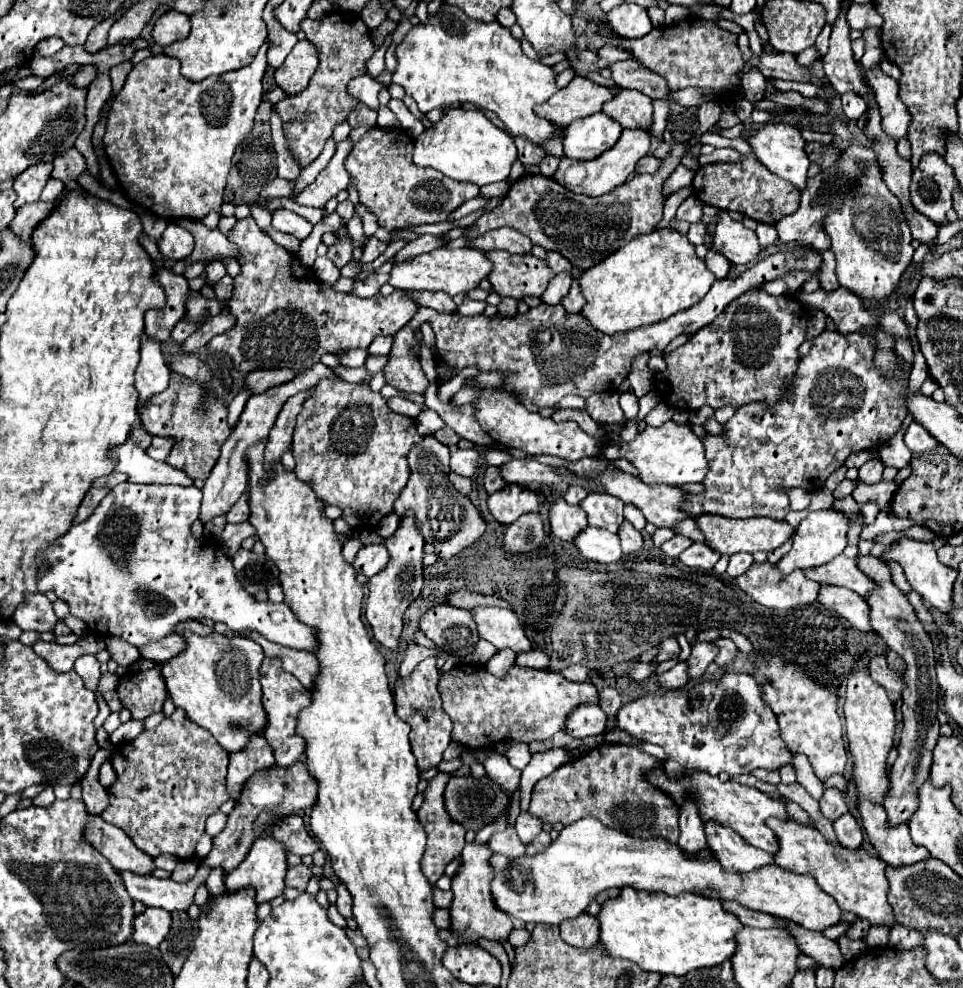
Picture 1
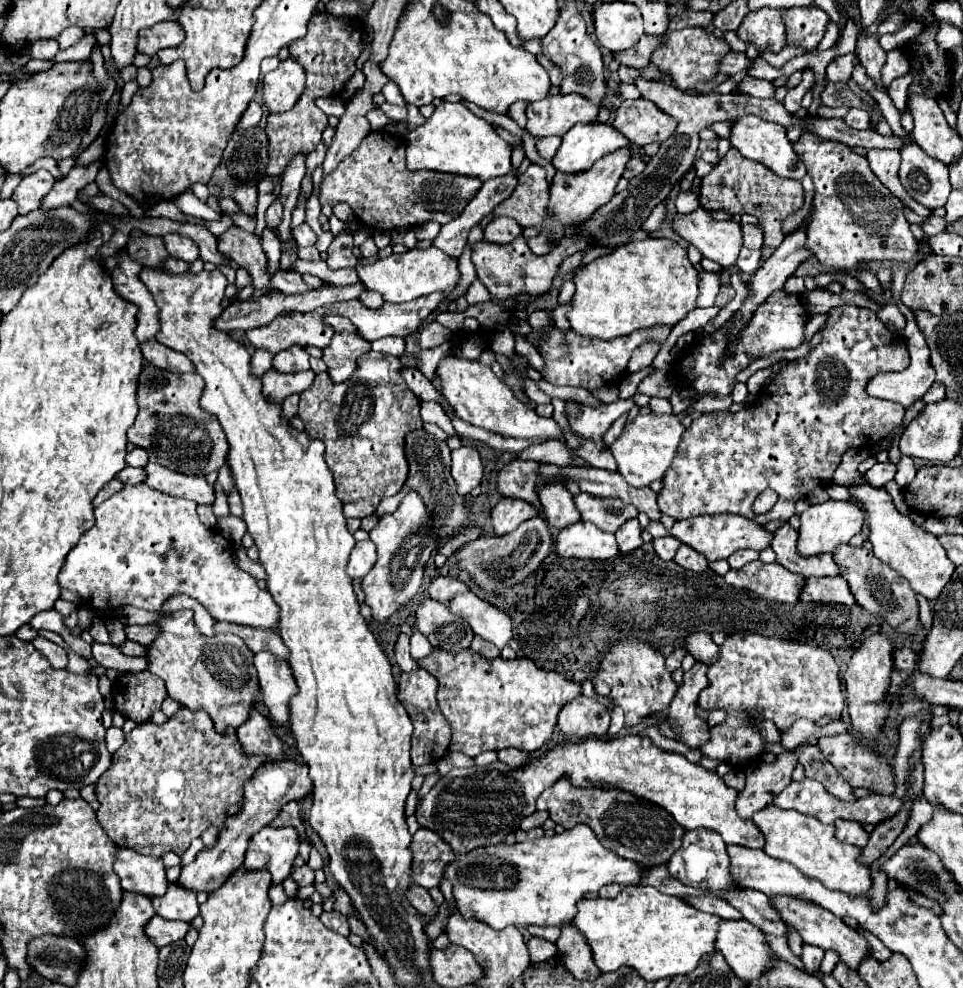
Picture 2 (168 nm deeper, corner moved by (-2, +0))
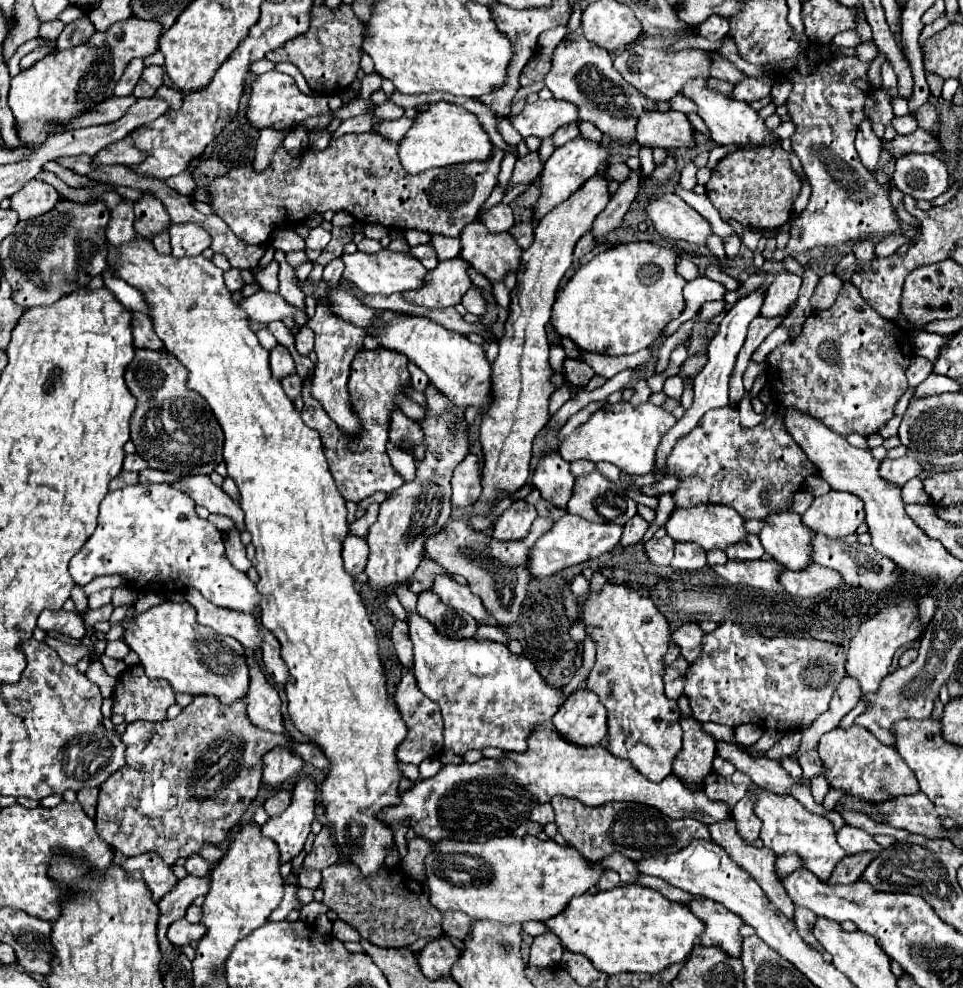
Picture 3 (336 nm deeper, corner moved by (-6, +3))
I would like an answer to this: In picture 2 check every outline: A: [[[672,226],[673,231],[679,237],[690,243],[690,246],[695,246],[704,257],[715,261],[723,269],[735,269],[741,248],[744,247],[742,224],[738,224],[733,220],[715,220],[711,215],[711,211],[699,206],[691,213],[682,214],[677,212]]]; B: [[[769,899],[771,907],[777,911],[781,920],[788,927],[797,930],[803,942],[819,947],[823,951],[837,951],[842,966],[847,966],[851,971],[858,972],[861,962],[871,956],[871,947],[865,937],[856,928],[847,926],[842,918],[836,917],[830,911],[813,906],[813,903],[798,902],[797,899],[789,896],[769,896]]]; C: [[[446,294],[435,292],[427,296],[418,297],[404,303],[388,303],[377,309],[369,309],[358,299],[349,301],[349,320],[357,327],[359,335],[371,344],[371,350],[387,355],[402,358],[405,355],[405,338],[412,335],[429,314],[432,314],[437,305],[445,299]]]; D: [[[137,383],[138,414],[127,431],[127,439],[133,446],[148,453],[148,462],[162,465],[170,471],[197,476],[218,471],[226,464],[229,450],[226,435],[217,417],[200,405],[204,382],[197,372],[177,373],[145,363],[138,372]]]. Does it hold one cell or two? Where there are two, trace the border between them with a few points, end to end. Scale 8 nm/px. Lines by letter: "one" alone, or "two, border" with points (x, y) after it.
A: one
B: one
C: two, border (404, 338), (397, 335), (387, 335), (380, 336), (370, 342)
D: one

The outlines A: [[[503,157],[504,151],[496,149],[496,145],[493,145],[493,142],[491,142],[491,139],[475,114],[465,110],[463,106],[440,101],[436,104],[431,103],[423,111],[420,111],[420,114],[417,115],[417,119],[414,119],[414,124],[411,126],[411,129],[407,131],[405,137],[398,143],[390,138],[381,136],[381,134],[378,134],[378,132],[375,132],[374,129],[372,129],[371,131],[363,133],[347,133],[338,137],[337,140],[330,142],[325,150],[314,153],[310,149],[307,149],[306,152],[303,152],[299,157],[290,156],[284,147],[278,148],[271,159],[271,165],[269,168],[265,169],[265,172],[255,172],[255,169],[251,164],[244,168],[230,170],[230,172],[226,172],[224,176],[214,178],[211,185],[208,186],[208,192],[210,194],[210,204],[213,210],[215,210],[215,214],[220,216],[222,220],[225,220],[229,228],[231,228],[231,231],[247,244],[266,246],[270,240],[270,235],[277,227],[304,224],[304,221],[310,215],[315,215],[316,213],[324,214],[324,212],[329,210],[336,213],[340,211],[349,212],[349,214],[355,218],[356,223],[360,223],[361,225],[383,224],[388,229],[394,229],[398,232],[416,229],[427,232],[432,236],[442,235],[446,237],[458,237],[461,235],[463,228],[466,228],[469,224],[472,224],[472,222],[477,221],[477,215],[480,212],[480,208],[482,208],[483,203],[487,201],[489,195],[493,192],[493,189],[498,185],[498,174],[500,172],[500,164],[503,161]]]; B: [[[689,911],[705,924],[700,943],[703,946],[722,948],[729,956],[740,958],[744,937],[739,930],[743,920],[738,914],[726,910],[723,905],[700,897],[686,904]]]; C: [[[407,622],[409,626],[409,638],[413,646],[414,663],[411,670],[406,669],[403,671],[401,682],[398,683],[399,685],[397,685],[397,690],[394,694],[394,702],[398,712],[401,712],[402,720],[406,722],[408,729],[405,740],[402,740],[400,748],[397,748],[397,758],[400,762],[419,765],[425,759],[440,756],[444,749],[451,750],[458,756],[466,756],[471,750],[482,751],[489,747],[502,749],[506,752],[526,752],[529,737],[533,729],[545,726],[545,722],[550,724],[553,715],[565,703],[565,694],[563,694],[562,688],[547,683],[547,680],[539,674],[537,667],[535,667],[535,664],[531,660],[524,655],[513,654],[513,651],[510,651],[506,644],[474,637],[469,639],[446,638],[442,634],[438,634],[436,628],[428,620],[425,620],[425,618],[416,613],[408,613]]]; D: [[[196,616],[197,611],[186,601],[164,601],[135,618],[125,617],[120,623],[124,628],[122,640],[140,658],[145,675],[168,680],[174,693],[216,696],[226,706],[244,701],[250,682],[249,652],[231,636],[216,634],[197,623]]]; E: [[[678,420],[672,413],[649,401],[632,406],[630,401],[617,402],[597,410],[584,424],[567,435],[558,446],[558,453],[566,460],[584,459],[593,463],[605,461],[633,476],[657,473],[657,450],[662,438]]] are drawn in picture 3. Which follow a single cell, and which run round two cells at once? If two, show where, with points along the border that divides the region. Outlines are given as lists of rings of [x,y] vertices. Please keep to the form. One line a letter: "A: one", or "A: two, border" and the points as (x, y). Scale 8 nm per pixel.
A: two, border (398, 143), (400, 163), (413, 174), (435, 166), (484, 161), (496, 149)
B: one
C: two, border (411, 670), (417, 686), (437, 704), (443, 722), (444, 748)
D: one
E: one

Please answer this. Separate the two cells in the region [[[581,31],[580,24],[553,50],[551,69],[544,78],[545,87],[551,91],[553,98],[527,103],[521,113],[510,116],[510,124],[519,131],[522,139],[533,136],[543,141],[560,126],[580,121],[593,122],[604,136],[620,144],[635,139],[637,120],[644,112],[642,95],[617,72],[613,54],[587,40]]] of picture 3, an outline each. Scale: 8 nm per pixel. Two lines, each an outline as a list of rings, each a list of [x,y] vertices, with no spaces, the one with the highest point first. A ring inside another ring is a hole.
[[[580,24],[574,32],[570,32],[569,35],[563,37],[559,44],[556,44],[556,48],[553,50],[551,69],[548,70],[547,76],[544,78],[545,87],[551,91],[554,98],[567,100],[577,107],[579,120],[593,122],[610,140],[615,140],[620,144],[632,142],[636,135],[637,120],[639,115],[644,112],[642,95],[637,88],[634,88],[617,72],[613,64],[613,54],[587,40],[581,31],[582,25]]]
[[[538,99],[524,107],[521,113],[510,116],[510,124],[519,131],[522,139],[533,136],[543,141],[564,124],[580,123],[578,108],[567,100]]]

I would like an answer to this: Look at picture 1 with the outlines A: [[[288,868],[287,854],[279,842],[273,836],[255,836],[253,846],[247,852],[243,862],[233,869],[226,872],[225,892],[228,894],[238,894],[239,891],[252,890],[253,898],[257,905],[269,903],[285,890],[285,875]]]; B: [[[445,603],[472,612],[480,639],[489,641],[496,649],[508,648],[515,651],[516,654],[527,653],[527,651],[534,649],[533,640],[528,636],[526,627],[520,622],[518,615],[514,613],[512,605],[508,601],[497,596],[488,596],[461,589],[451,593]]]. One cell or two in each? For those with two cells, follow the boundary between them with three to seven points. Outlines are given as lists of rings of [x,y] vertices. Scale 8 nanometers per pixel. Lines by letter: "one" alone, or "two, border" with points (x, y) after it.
A: one
B: two, border (511, 609), (501, 606), (476, 606), (471, 611)

